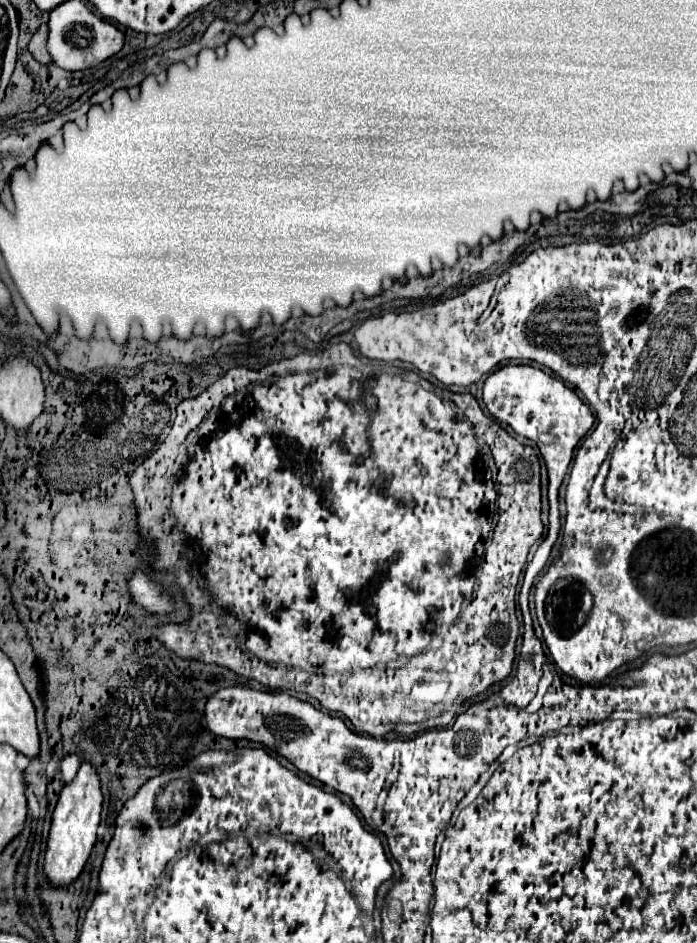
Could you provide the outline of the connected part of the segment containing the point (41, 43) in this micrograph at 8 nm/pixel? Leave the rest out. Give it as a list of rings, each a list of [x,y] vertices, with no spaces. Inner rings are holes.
[[[41,25],[39,29],[37,29],[37,33],[31,37],[31,41],[29,41],[29,51],[31,51],[31,55],[39,61],[39,63],[51,63],[51,55],[47,53],[47,25]]]

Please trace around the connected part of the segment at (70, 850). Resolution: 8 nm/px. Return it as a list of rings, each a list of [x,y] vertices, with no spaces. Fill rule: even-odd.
[[[83,761],[77,777],[69,783],[63,785],[55,813],[53,813],[53,823],[49,831],[49,843],[47,843],[47,853],[45,853],[45,877],[51,881],[51,885],[67,885],[79,877],[83,871],[89,853],[95,845],[95,831],[101,821],[101,805],[103,805],[103,793],[101,793],[101,779],[97,775],[97,769],[89,763]]]

